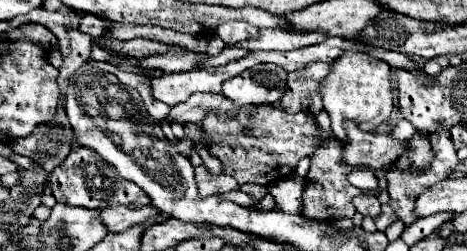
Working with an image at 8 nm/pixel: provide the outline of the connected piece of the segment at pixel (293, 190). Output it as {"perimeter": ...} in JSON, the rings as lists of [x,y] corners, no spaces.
{"perimeter":[[[294,173],[294,177],[282,177],[282,179],[276,179],[274,183],[266,185],[268,193],[276,199],[278,209],[282,209],[284,213],[292,213],[292,215],[300,213],[302,187],[304,187],[304,179],[296,173]]]}

